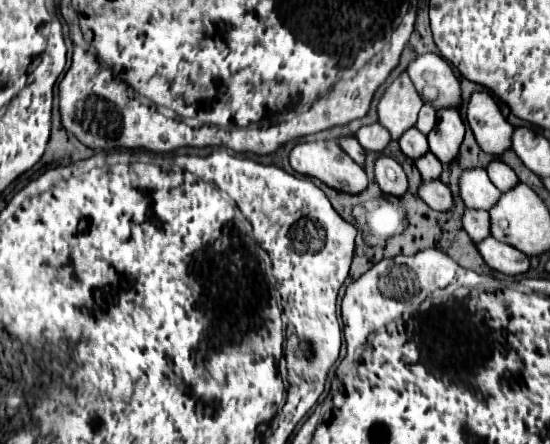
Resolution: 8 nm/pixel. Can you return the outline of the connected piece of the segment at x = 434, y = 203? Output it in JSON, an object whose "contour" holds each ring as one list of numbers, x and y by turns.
{"contour":[[440,180,436,182,422,182,420,186,420,198,432,208,432,210,438,210,438,212,448,212,454,208,454,198,452,198,452,192,446,184,442,184]]}

